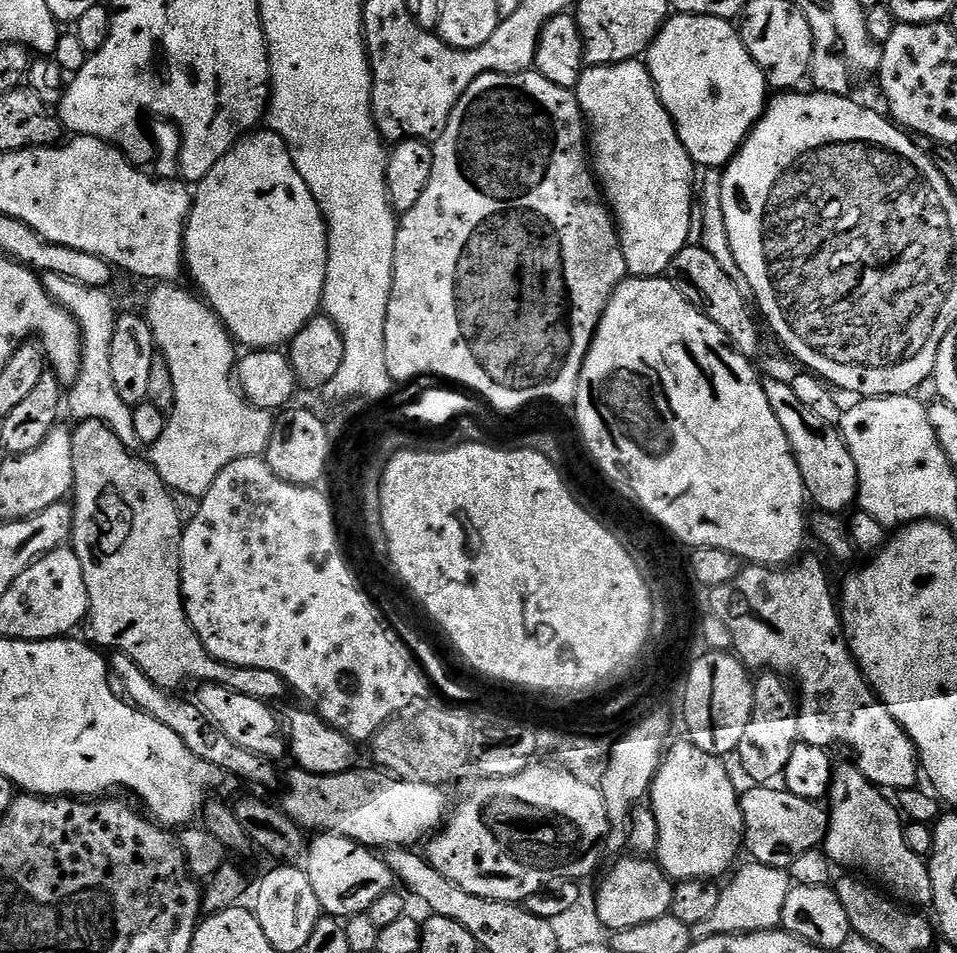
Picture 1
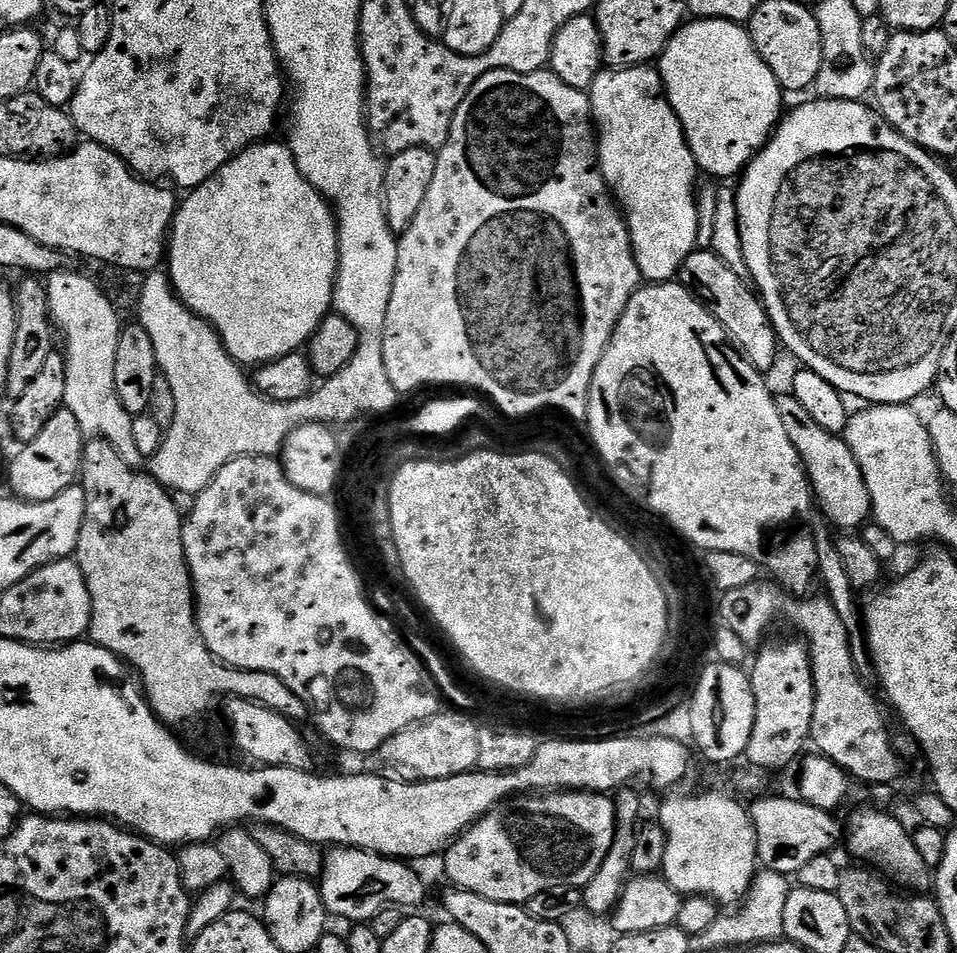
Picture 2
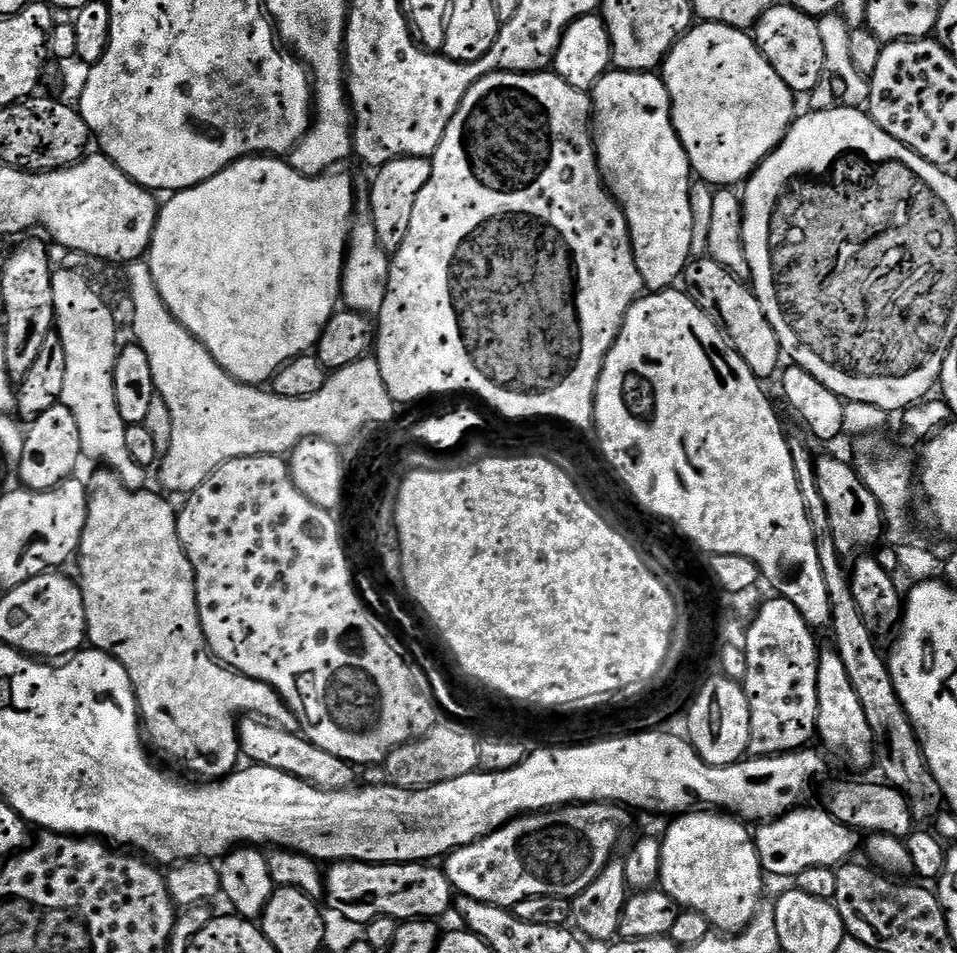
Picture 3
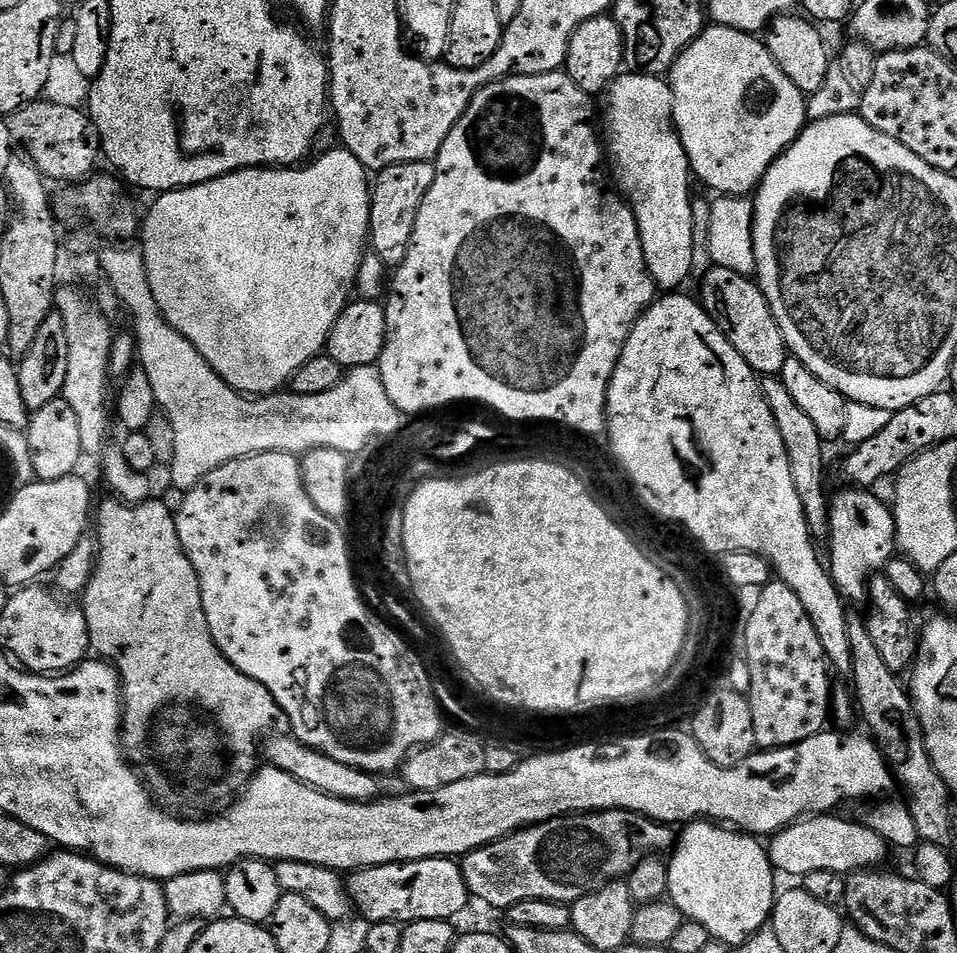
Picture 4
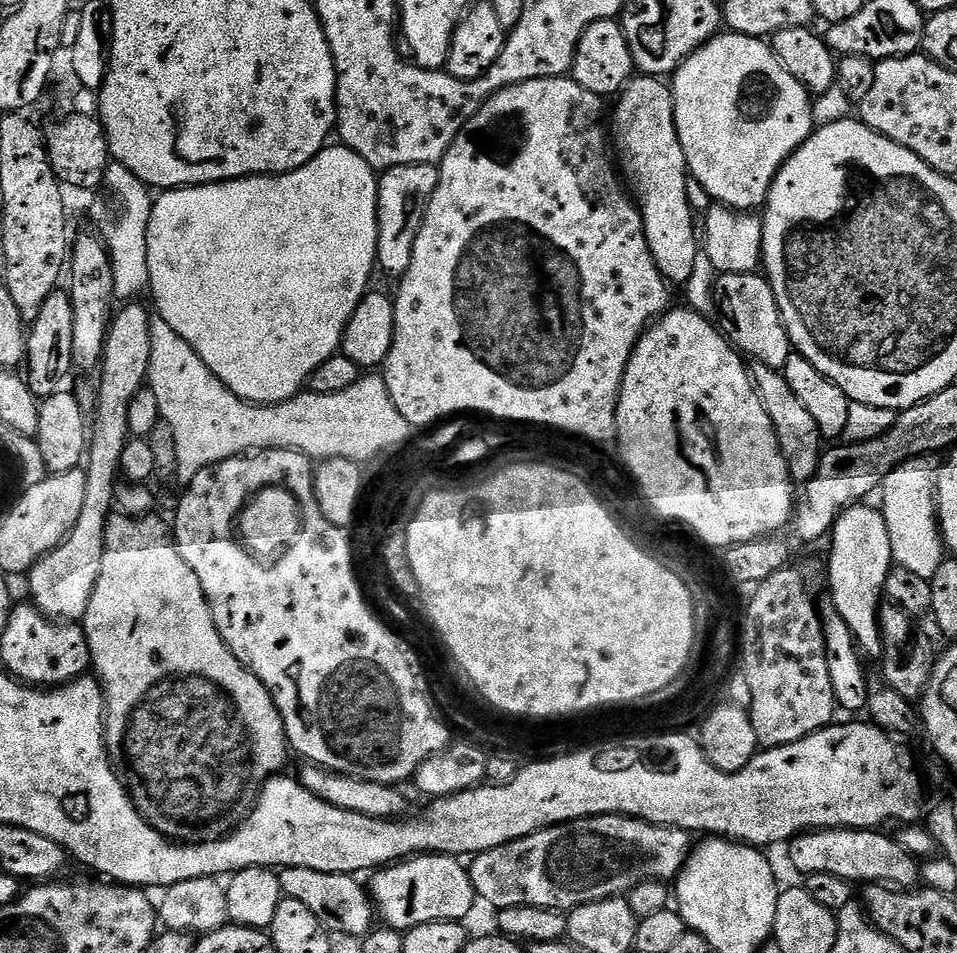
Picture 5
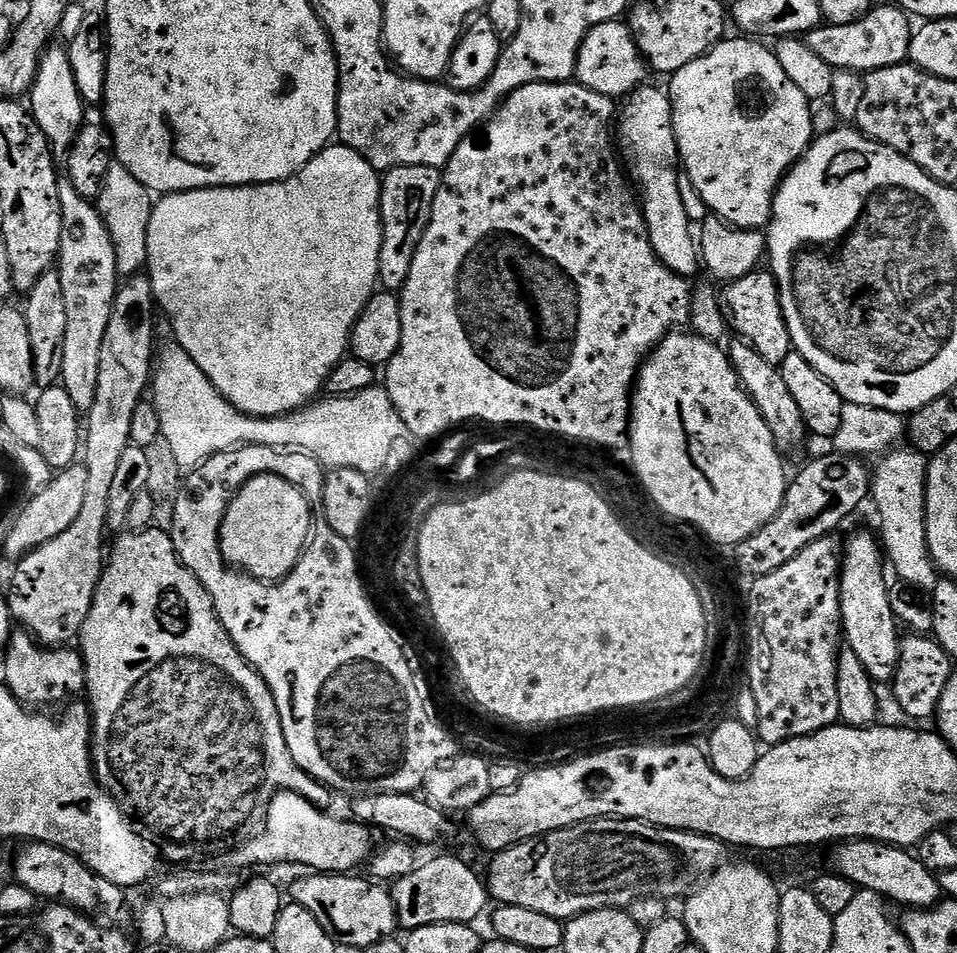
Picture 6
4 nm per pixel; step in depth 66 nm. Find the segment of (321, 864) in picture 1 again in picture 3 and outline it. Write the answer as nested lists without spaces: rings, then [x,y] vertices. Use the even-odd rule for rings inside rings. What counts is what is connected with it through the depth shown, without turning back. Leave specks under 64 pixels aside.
[[[342,860],[326,872],[326,900],[352,924],[363,926],[374,918],[389,916],[398,922],[440,918],[454,904],[454,889],[443,867],[419,864],[363,864]]]

